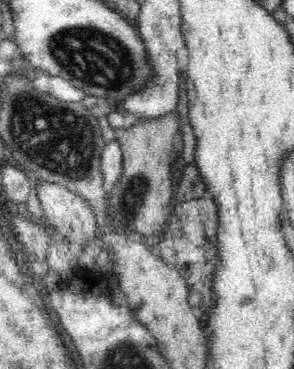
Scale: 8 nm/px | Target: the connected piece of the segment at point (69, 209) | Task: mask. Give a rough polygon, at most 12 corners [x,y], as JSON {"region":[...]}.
{"region":[[34,180],[43,216],[81,250],[97,237],[93,207]]}

